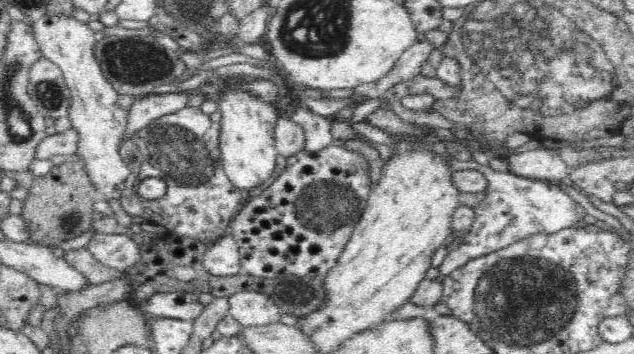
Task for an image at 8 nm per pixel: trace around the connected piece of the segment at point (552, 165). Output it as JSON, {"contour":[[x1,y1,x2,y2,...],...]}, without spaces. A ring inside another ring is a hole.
{"contour":[[532,149,521,153,504,154,508,163,508,171,523,178,543,180,550,183,558,183,569,175,569,167,560,158,560,154,542,150]]}

